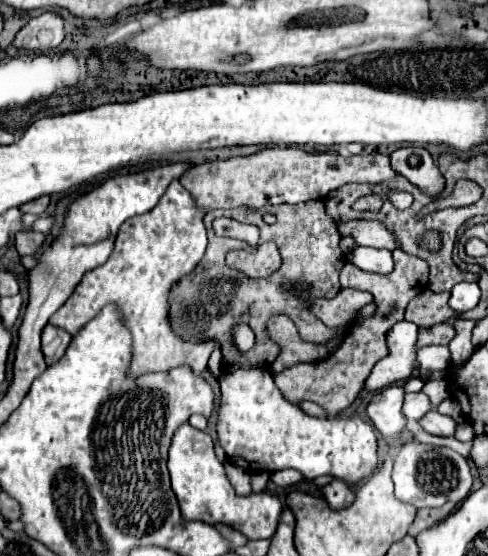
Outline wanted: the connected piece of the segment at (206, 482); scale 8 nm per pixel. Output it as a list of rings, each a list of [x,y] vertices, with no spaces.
[[[183,424],[173,436],[167,466],[171,474],[173,492],[177,494],[179,508],[185,520],[201,520],[211,526],[223,522],[243,532],[249,540],[273,536],[283,511],[280,499],[267,491],[237,496],[225,476],[223,464],[215,456],[213,440],[207,432],[195,430],[191,424]]]

